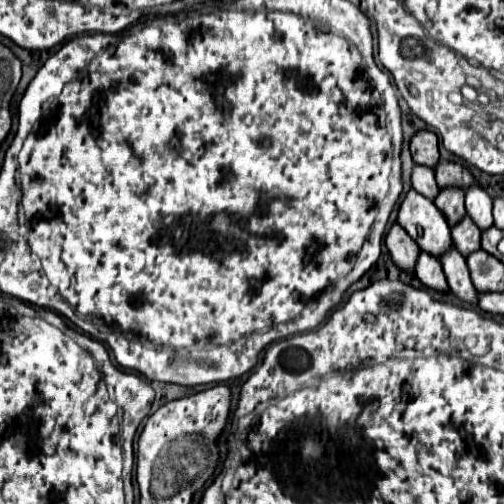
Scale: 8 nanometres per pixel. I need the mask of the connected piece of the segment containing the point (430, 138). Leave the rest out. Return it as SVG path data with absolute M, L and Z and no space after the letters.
M418 131L412 141L410 141L410 151L412 159L416 165L426 165L426 167L436 167L438 165L438 139L430 131Z

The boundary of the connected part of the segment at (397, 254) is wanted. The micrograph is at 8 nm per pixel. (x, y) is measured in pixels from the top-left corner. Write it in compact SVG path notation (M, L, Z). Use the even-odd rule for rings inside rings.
M392 225L392 229L388 231L386 247L388 247L388 251L392 255L392 261L398 269L414 271L420 249L414 243L414 239L400 225Z

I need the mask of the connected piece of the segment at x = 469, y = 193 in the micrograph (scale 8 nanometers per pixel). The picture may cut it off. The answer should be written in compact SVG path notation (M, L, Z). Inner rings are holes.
M474 185L474 187L466 189L466 213L478 225L480 231L486 231L494 225L494 221L492 221L492 199L482 187Z

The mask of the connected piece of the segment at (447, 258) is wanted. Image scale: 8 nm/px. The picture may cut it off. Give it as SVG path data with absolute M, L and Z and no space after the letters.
M450 247L450 253L444 253L440 257L440 263L444 267L444 275L448 279L450 291L460 301L476 305L478 303L478 291L474 289L474 285L470 281L470 271L466 265L466 259L454 247Z

